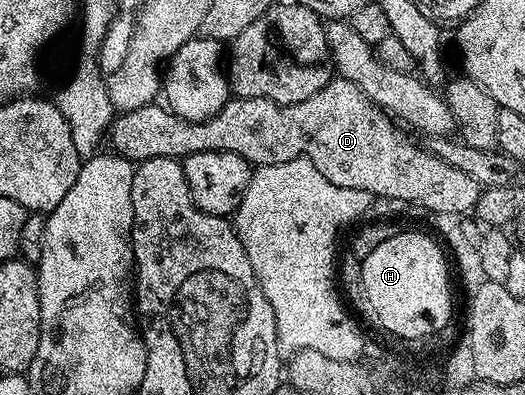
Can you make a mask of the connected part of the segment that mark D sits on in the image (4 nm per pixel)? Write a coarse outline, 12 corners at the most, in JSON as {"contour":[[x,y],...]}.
{"contour":[[350,81],[206,121],[121,111],[125,159],[305,158],[339,187],[464,217],[482,186]]}

